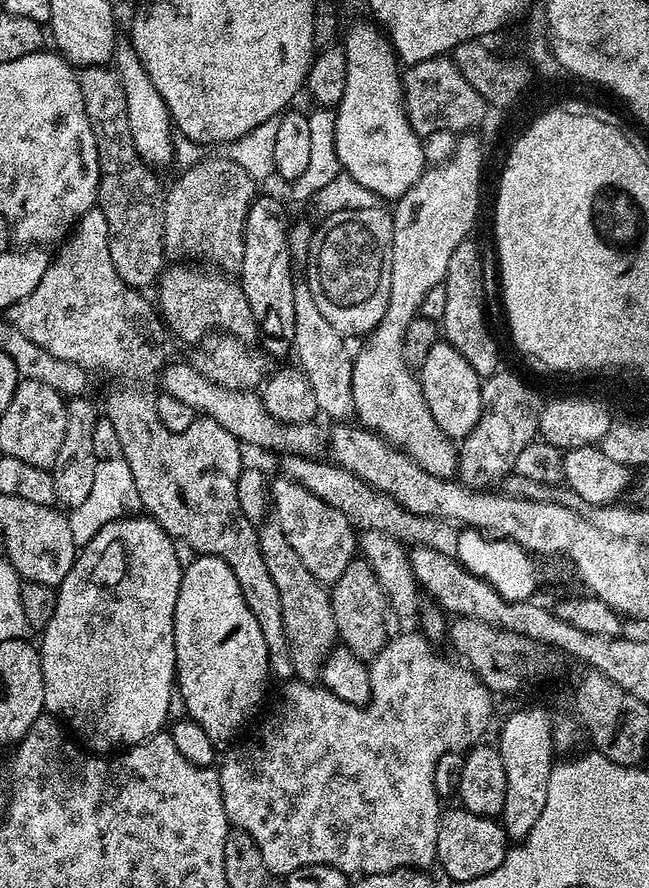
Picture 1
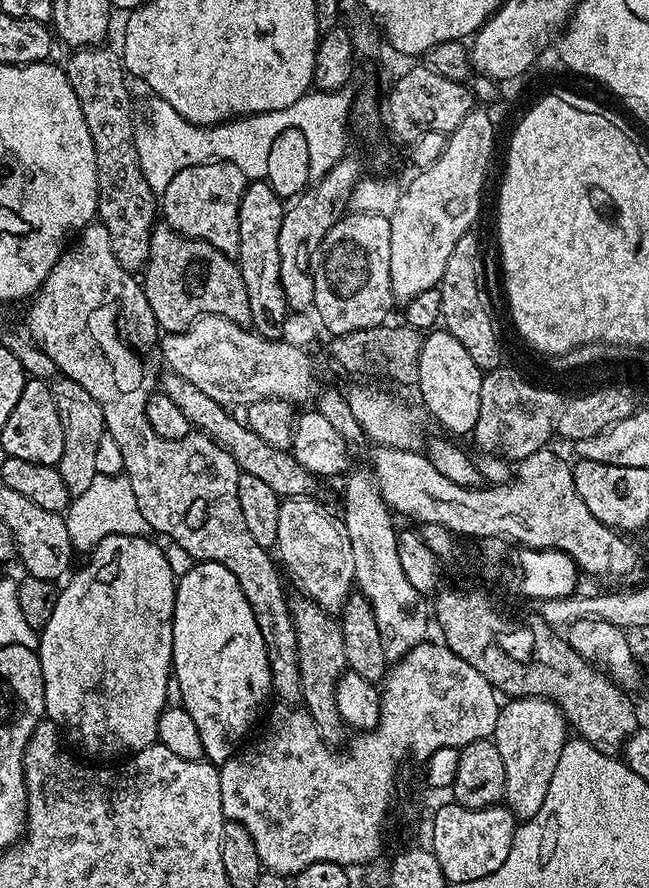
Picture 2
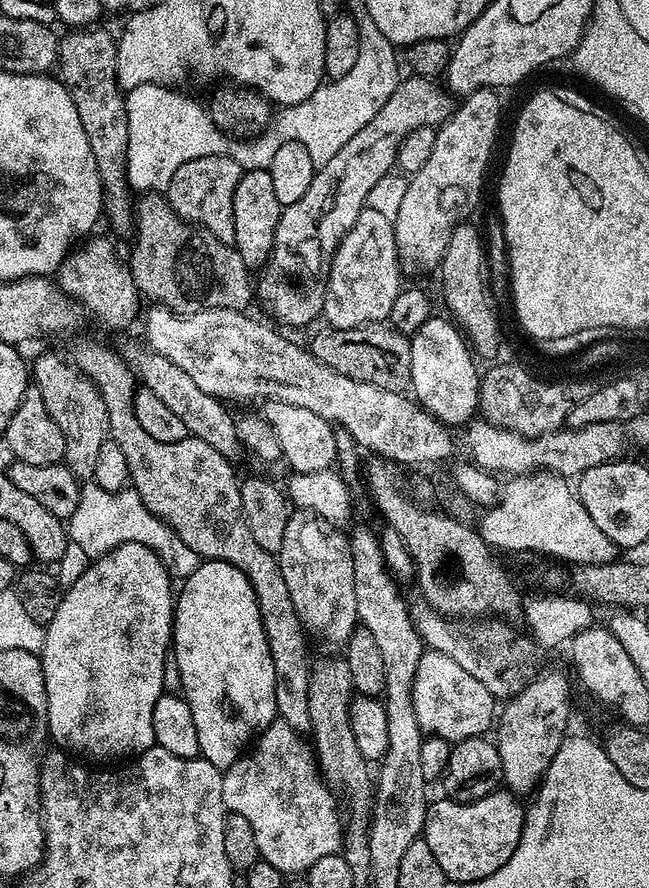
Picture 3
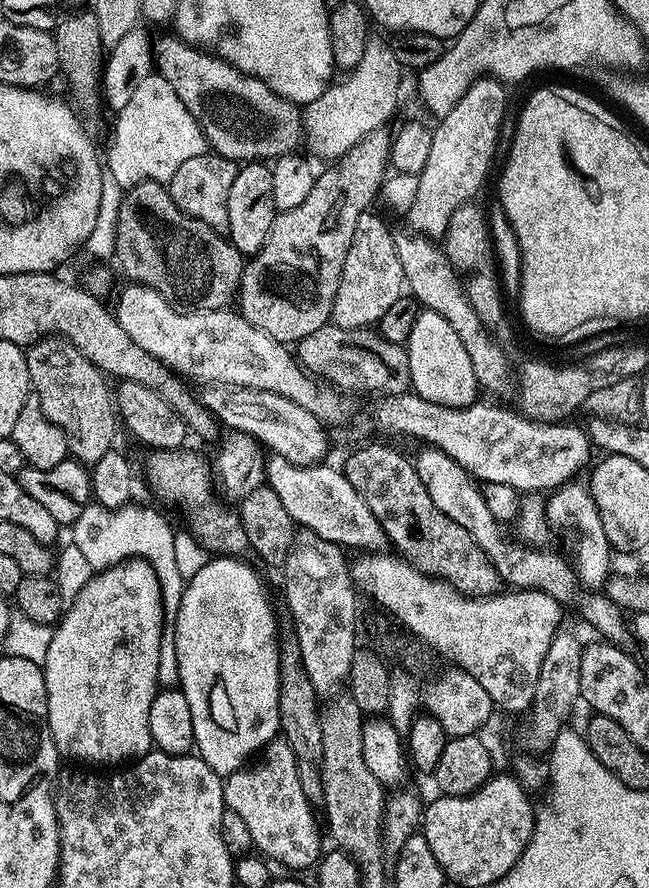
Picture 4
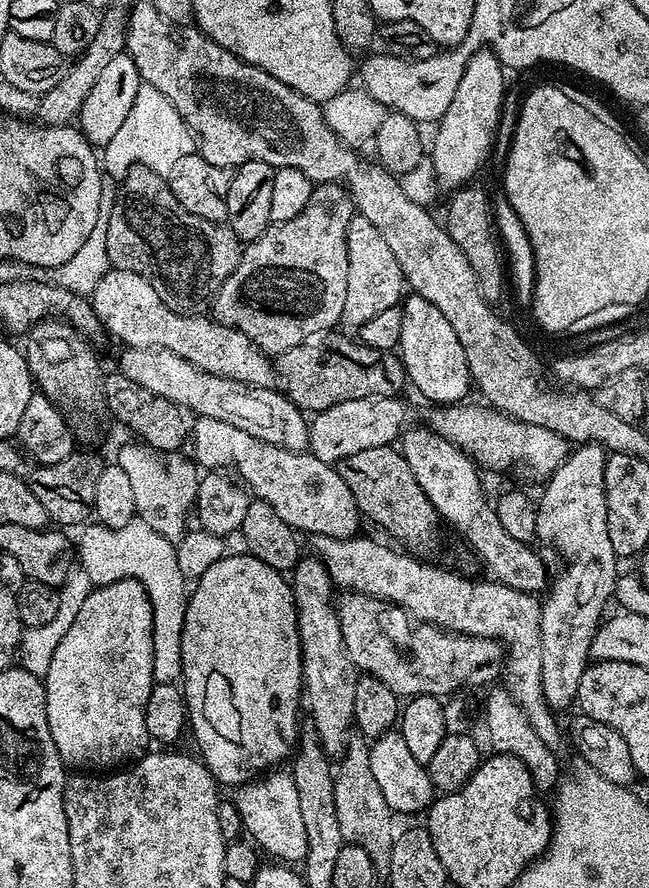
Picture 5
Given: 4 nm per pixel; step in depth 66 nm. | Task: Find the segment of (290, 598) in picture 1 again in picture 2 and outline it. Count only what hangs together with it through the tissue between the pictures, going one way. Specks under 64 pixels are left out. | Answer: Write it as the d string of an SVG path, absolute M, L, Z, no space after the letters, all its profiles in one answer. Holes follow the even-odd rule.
M296 594L288 601L290 618L294 624L294 634L298 638L298 670L300 671L300 695L303 707L307 708L318 734L323 740L336 742L342 730L343 721L338 714L336 683L346 671L346 646L342 646L342 630L339 619L330 618L308 596Z

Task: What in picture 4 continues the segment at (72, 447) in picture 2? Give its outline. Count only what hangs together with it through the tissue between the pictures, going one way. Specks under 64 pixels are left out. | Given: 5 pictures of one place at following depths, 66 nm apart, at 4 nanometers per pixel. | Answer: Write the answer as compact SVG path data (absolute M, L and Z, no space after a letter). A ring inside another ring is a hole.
M41 336L36 343L27 345L26 370L30 374L31 391L42 406L42 414L46 414L50 422L62 426L71 459L78 460L85 466L91 466L98 462L98 458L102 458L102 454L113 451L112 439L116 436L116 428L118 432L114 396L110 391L110 384L108 388L109 381L105 373L101 372L95 364L91 364L82 354L82 350L78 350L78 346L71 344L64 336Z

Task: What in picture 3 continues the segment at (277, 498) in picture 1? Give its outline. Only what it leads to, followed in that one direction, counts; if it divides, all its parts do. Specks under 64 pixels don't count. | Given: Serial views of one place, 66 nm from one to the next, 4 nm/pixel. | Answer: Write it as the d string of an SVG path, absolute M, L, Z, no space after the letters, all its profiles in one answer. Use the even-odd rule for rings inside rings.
M296 510L288 517L281 550L278 553L282 578L290 590L290 602L298 610L298 618L304 623L305 633L313 641L343 646L348 643L350 634L358 627L356 619L356 599L354 598L354 558L348 545L349 537L340 530L333 530L323 520L310 512Z

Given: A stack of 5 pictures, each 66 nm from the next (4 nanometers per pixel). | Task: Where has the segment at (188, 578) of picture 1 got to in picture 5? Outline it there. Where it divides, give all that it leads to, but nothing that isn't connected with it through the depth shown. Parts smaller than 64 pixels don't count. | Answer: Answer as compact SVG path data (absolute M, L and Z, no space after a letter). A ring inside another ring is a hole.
M225 554L220 561L216 562L199 579L195 581L191 589L188 605L186 606L186 618L182 622L182 691L184 701L188 703L188 728L190 736L196 739L200 747L199 759L203 760L206 767L212 771L217 785L232 784L239 786L255 780L261 774L275 769L277 766L293 755L298 744L298 725L302 720L302 689L304 686L304 666L300 652L300 634L298 632L298 618L296 617L296 599L292 593L292 585L286 579L285 573L251 554L244 556L231 556Z

